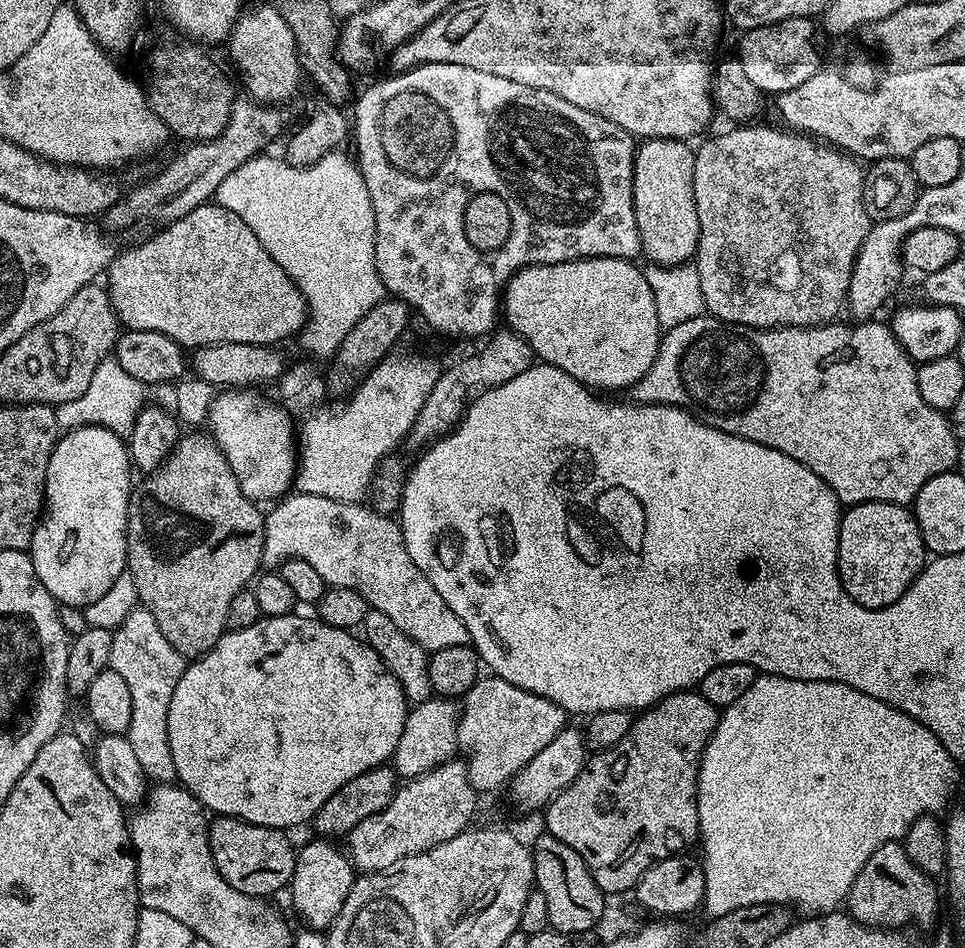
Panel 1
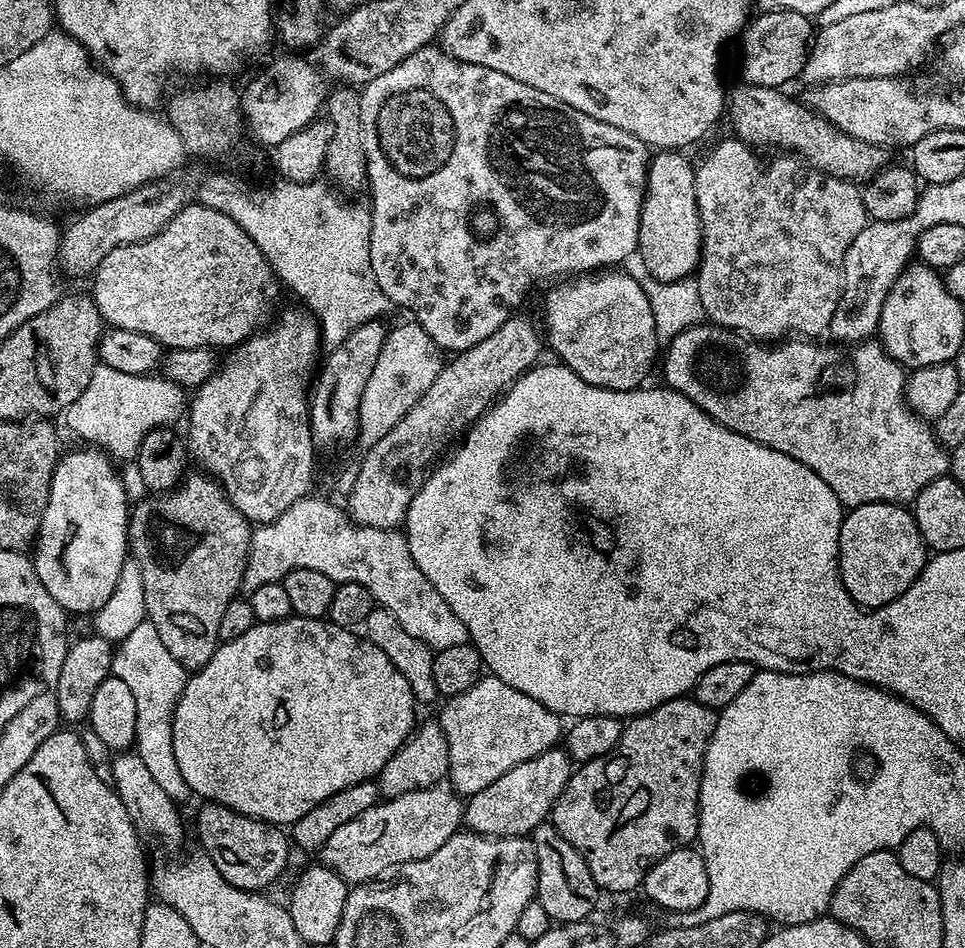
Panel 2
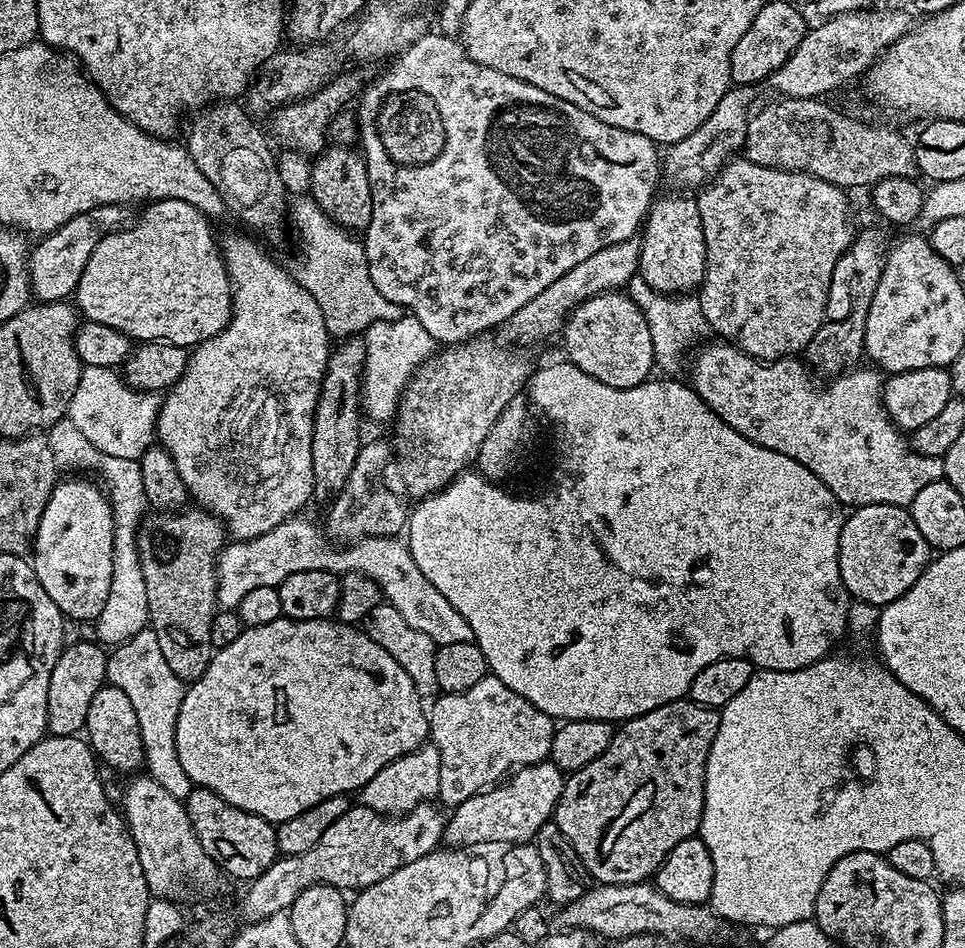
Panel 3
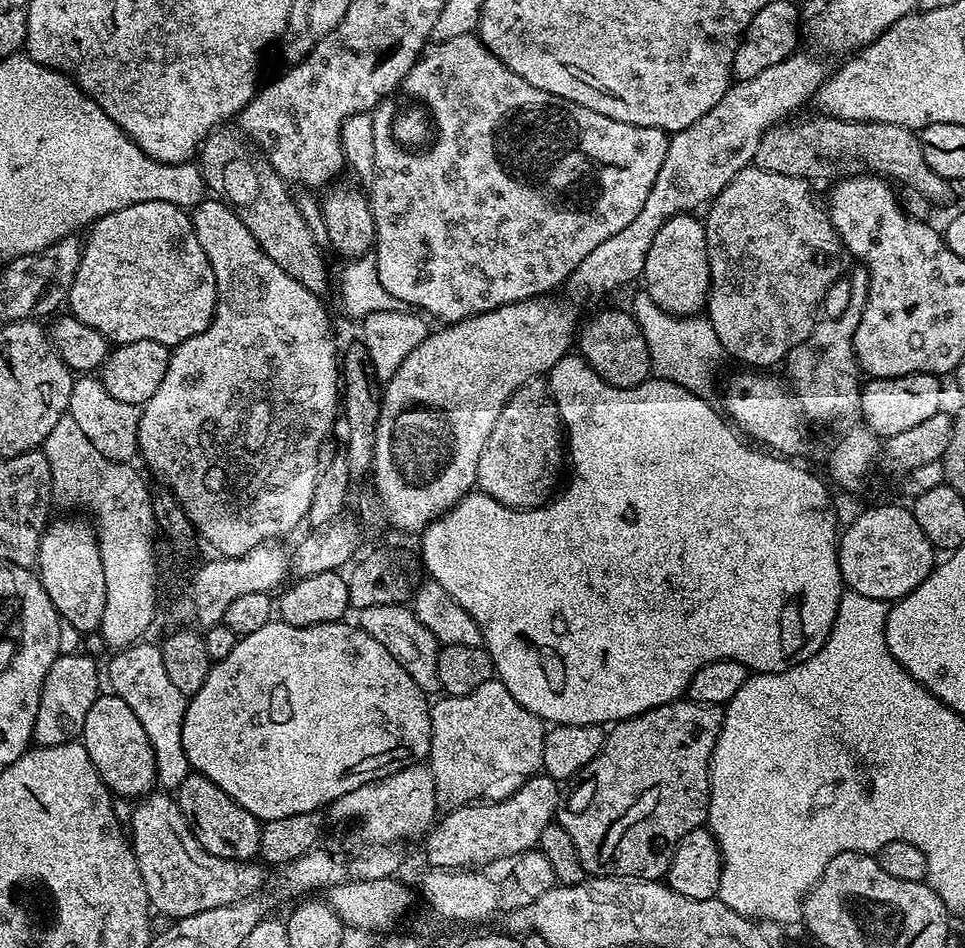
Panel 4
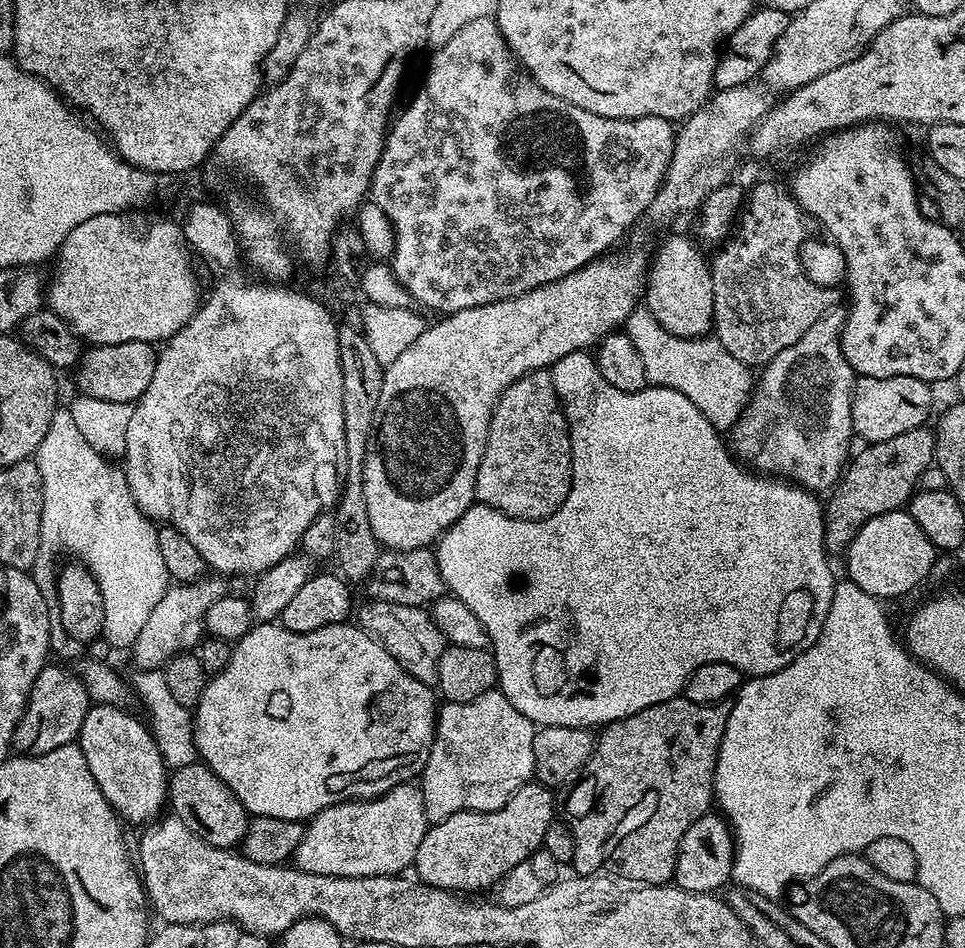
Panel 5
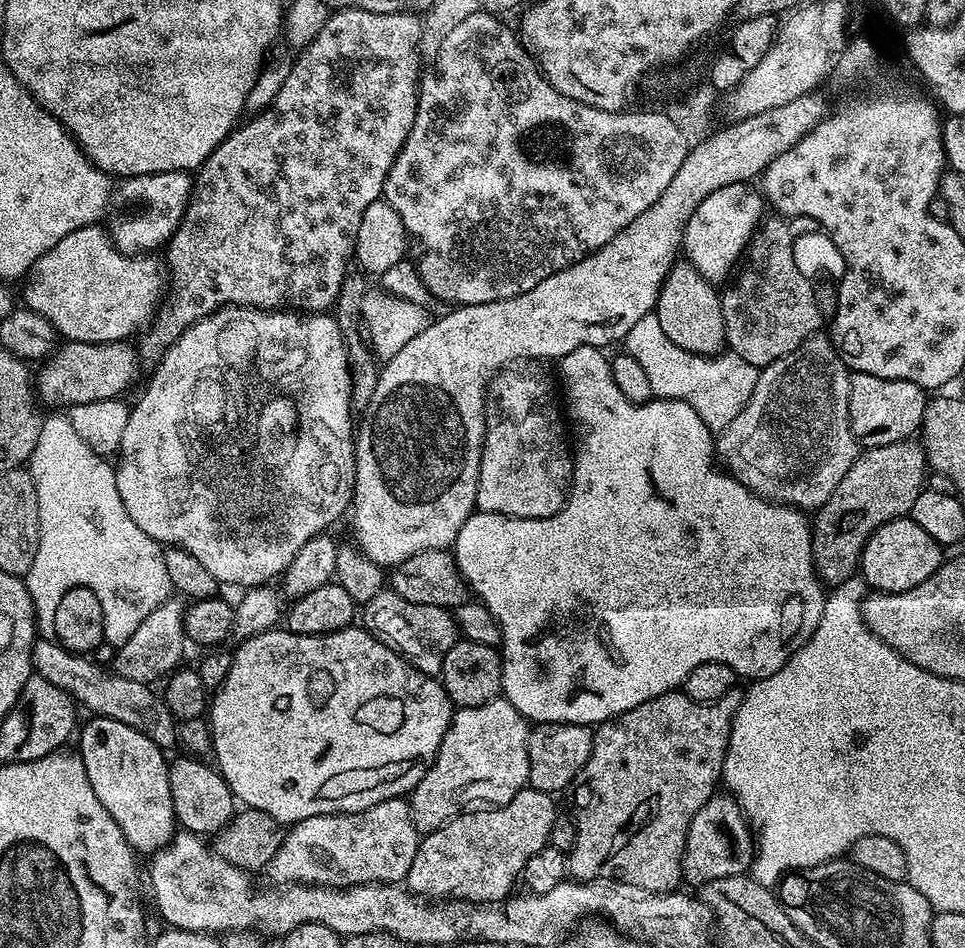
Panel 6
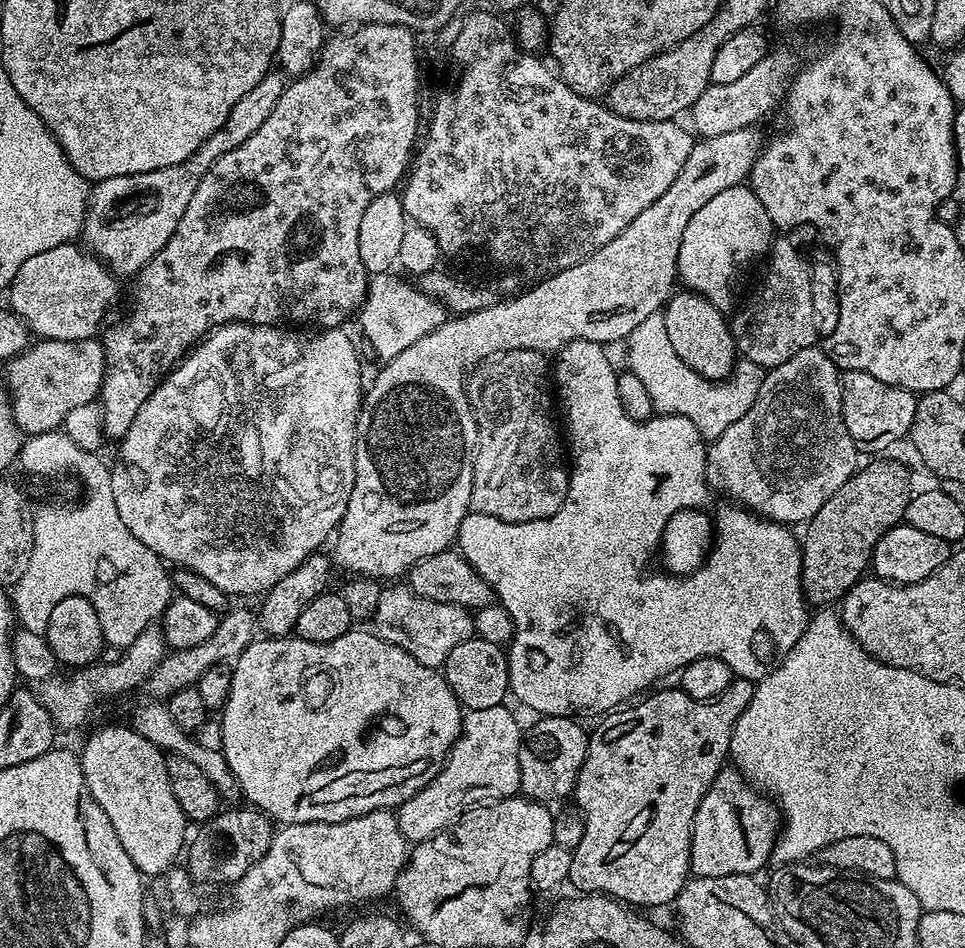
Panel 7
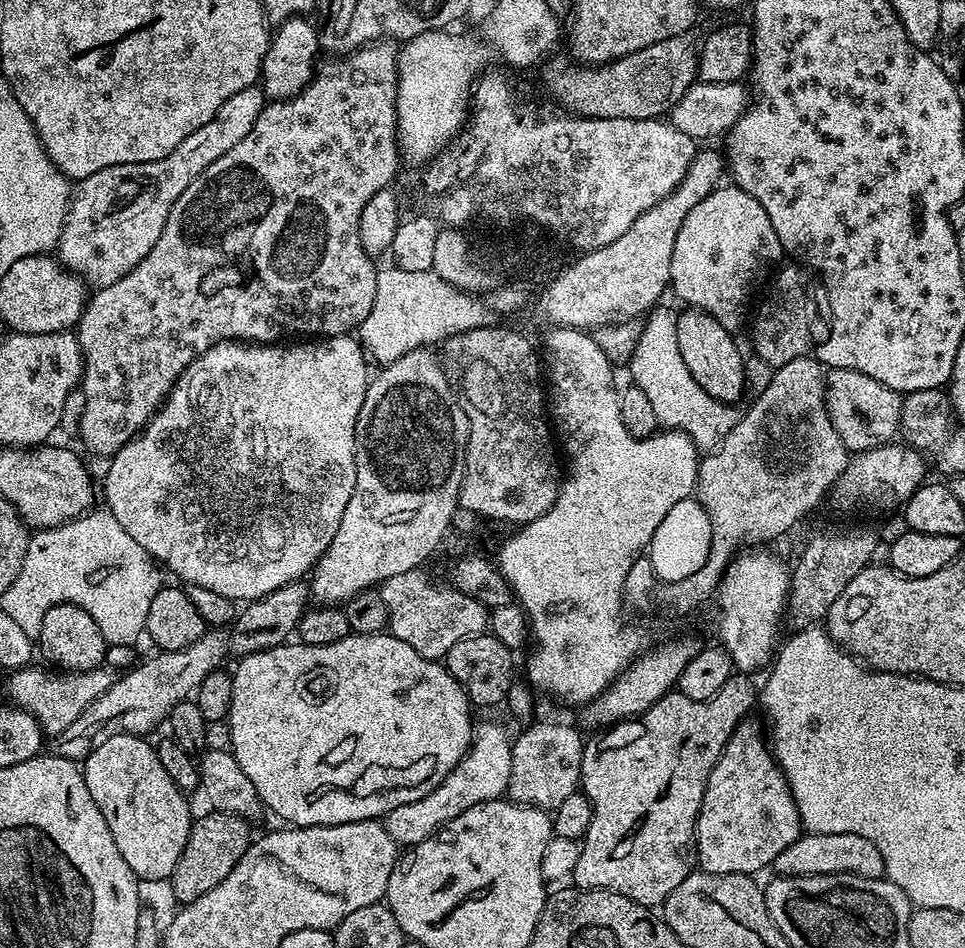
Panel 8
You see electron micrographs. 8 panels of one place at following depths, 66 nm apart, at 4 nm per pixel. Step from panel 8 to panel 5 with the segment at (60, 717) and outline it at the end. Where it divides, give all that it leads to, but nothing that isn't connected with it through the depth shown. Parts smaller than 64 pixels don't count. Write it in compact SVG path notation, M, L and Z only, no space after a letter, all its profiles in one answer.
M205 578L195 584L173 583L154 610L150 611L150 618L147 618L142 632L131 644L130 652L136 655L135 667L140 670L160 670L180 653L195 649L205 635L206 610L210 610L210 606L214 606L214 602L218 602L226 594L223 582L225 583L220 578Z

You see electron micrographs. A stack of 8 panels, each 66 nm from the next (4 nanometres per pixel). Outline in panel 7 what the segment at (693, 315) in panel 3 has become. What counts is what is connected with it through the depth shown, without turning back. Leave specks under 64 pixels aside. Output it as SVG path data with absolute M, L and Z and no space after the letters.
M657 314L646 318L646 322L634 326L627 338L628 347L627 371L638 374L638 378L646 386L652 399L652 407L657 413L665 416L681 416L690 418L694 426L698 426L705 441L715 442L750 406L754 406L754 398L758 398L758 390L762 390L762 382L766 369L743 358L737 359L735 368L727 380L719 382L707 380L702 374L690 370L666 334L666 322L663 315Z

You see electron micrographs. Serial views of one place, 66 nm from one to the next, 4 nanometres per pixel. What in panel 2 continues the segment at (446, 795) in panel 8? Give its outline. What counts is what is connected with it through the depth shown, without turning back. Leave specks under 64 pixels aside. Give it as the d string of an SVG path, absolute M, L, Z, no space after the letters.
M491 674L481 675L470 690L447 697L443 703L438 723L446 734L450 750L447 779L452 789L464 798L486 790L486 786L498 782L518 762L526 762L557 747L562 740L561 717L542 706L542 702L522 694L522 690L514 690L514 686L506 686L506 682Z

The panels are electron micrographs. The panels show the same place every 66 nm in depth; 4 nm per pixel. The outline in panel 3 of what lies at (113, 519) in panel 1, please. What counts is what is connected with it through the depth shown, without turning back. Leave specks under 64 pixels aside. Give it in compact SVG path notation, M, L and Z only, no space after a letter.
M88 478L64 479L50 494L50 502L46 502L30 563L38 574L38 582L42 582L42 590L54 598L54 606L69 621L96 622L106 606L114 570L112 504L99 483L91 484Z

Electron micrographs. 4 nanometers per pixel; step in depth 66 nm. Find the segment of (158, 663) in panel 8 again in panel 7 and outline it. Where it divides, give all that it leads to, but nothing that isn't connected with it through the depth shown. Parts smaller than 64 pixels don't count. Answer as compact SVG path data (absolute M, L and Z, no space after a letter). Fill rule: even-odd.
M236 608L225 611L220 616L218 626L202 646L190 646L173 651L165 655L162 663L150 674L146 683L147 695L155 698L167 698L173 696L178 690L193 687L210 670L210 666L235 661L246 650L246 646L251 644L258 632L258 620L248 608ZM233 611L233 612L232 612Z

